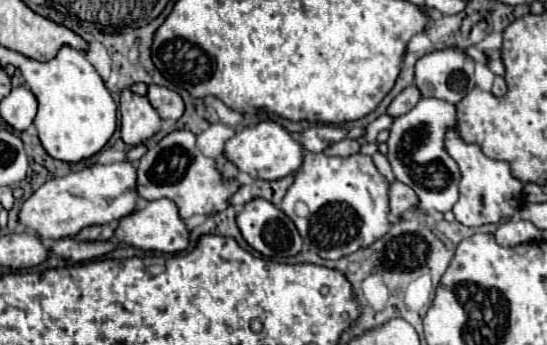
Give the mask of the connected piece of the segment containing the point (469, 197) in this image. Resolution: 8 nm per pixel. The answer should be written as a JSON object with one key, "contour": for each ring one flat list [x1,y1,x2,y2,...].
{"contour":[[456,127,446,135,446,151,460,167,460,199,452,207,458,223,468,227,478,227,484,223,500,223,510,219,524,203,524,185,512,175,510,163,488,159,482,149,474,143,466,143]]}

